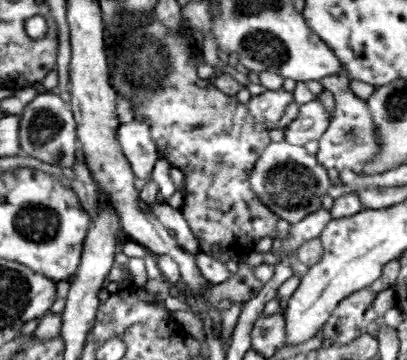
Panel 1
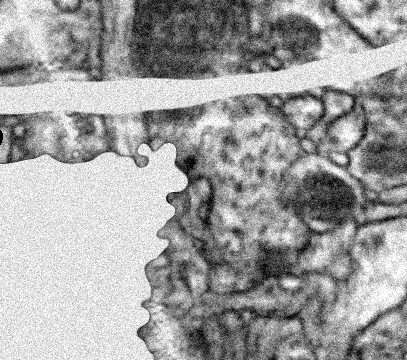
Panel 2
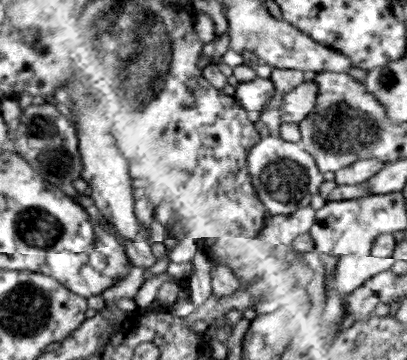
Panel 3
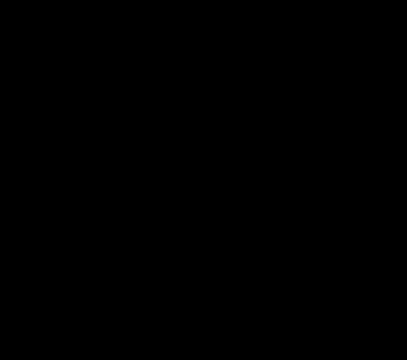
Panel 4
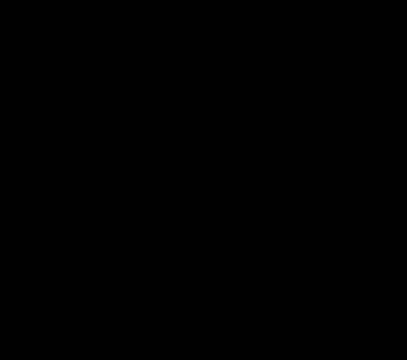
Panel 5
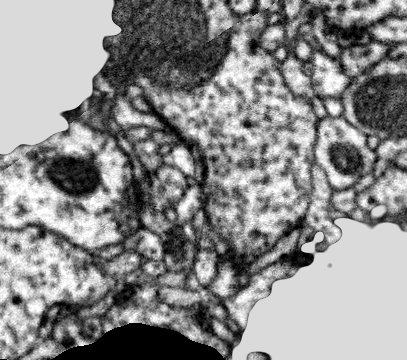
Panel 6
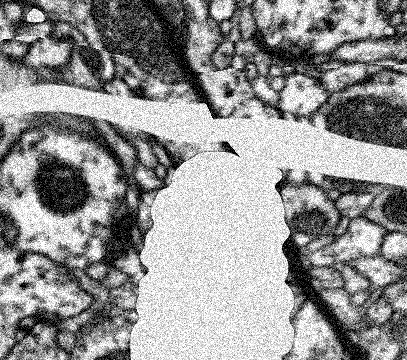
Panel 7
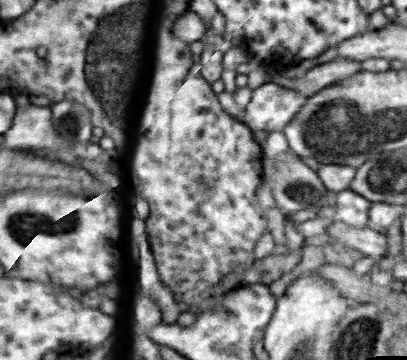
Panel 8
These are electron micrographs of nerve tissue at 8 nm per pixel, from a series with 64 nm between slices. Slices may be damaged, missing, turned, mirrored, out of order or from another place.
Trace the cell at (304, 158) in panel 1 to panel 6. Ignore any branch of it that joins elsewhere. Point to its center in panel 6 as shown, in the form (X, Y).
(341, 151)

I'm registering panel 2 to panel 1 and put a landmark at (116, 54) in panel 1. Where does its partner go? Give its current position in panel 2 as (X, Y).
(148, 38)

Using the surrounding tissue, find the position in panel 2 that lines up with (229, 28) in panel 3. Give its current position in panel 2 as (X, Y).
(280, 20)

